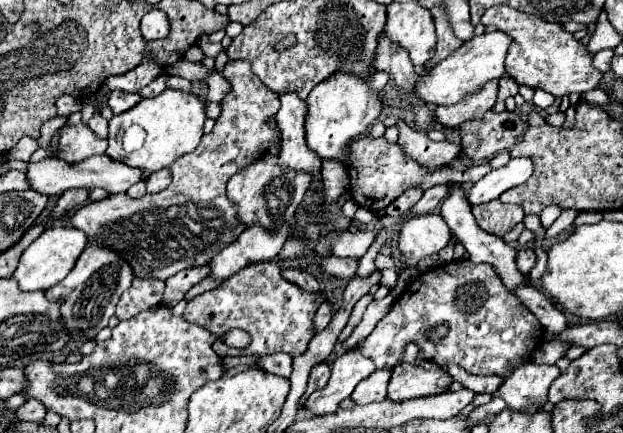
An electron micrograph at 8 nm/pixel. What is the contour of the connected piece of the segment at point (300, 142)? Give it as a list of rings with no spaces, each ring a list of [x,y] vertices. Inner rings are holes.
[[[294,92],[280,94],[280,102],[282,102],[282,108],[276,114],[276,122],[282,132],[282,150],[280,150],[278,162],[292,170],[310,170],[318,186],[322,160],[306,146],[306,138],[304,138],[306,102],[300,100]]]

